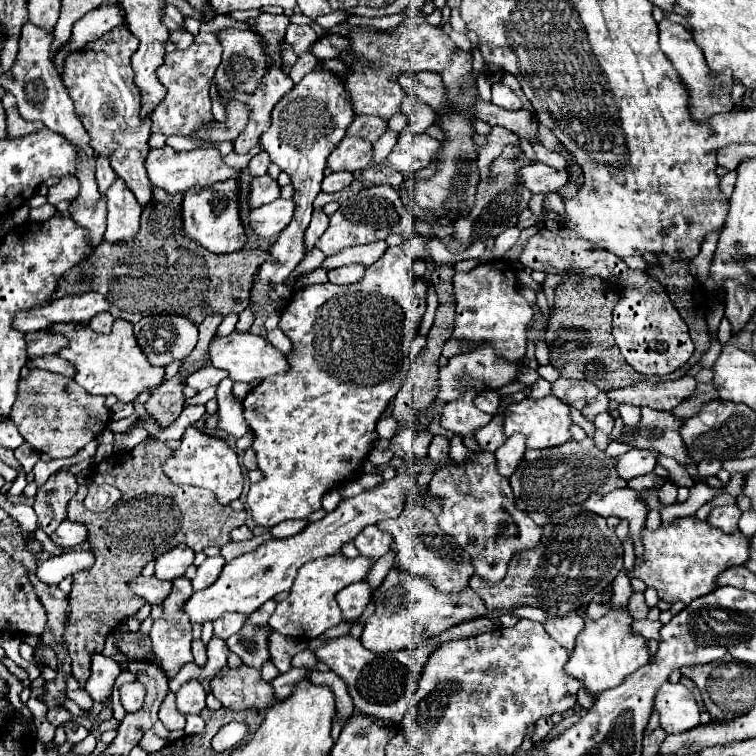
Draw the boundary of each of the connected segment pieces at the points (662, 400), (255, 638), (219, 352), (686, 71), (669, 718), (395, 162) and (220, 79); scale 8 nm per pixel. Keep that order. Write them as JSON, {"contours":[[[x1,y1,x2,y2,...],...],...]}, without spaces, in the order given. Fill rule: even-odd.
{"contours":[[[683,376,679,380,665,382,639,382,629,388,609,390,607,398,617,404,633,404,633,406,649,406,653,410,673,410,679,402,689,398,697,388,695,378]],[[267,600,259,610,255,610,245,626,239,630,241,638,233,638,229,636,225,642,229,646,231,652,235,652,243,664,253,666,257,670,261,670,263,662,269,660,269,646,267,646,267,620,275,610,275,600]],[[233,330,229,336,215,336,209,344,209,356,211,356,211,366,223,368,229,372,229,378,233,382,253,382,253,380,263,380,273,374,281,374,283,370,289,370,285,354,281,354,277,348,273,348,263,336,251,334,251,332,237,332]],[[661,20,659,22,659,44,661,44,661,50,667,54,667,58,673,62,681,80,689,86,689,90,691,90,689,104,691,104,691,112,697,120,705,120,705,118,709,118,709,114,731,112,733,102,731,102,729,90,733,86,731,84,733,78,731,78,729,70,723,74,711,74,711,70,705,62,705,56,701,54,701,48,693,42,691,32,683,24,671,22,671,20]],[[665,682,655,692,653,712,659,714,659,724,667,734,679,734,699,726,699,710,693,694,681,686]],[[401,134,395,148,387,156,387,162,401,174,415,174,421,168,429,166,431,156,439,148,439,144,439,140,427,134]],[[225,28,217,32,217,38,223,46,223,60,215,72,217,88,223,90,245,90,247,94,251,90,257,90,257,82,261,82,261,76,265,74,265,68,269,68,269,58,263,54,265,48,261,46,261,38,253,34,251,30,241,28]]]}

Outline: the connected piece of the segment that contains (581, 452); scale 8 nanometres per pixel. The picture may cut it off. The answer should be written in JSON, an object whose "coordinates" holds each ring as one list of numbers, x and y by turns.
{"coordinates":[[587,436,583,442,567,442,545,450,527,450,517,472,509,478,515,496,515,506,527,514,547,512,567,504,581,504,591,494,611,492,625,488,627,482,617,474,617,458,603,458,603,450,595,446,595,440]]}

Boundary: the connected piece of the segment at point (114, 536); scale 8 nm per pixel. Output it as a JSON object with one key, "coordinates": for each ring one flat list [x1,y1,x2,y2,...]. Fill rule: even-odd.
{"coordinates":[[141,442,129,451,129,457,116,453,97,464,97,476,102,476,102,484,121,490,115,508,105,512,87,510,83,506,83,486,79,488,77,498,69,502,69,520,89,528,89,542,95,546,97,558,91,570,73,574,75,582,69,594,71,612,63,632,63,642,73,660,71,674,81,688,85,688,85,682,91,676,91,656,103,650,107,634,145,604,143,598,129,590,129,582,141,574,143,566,179,544,187,544,195,552,201,552,207,546,223,546,231,542,231,530,247,520,247,512,219,504,215,494,205,488,173,486,169,478,161,474,161,462,169,458,169,452,171,450,163,442]]}

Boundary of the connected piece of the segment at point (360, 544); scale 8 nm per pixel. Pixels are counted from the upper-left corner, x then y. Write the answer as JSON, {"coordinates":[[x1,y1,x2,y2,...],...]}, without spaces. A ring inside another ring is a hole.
{"coordinates":[[367,526,355,540,353,544,357,546,359,554,379,560,383,554,387,554,391,550,393,538,389,538,389,534,381,532,377,526]]}

